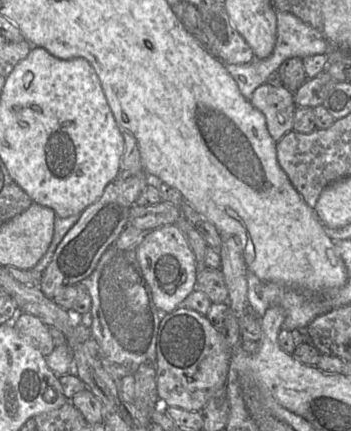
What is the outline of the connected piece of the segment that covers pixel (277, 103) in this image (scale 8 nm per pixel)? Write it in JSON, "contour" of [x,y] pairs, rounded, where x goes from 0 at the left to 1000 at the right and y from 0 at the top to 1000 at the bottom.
{"contour":[[[749,195],[718,218],[712,239],[758,274],[764,306],[783,329],[832,304],[843,244],[835,216],[806,195]]]}

